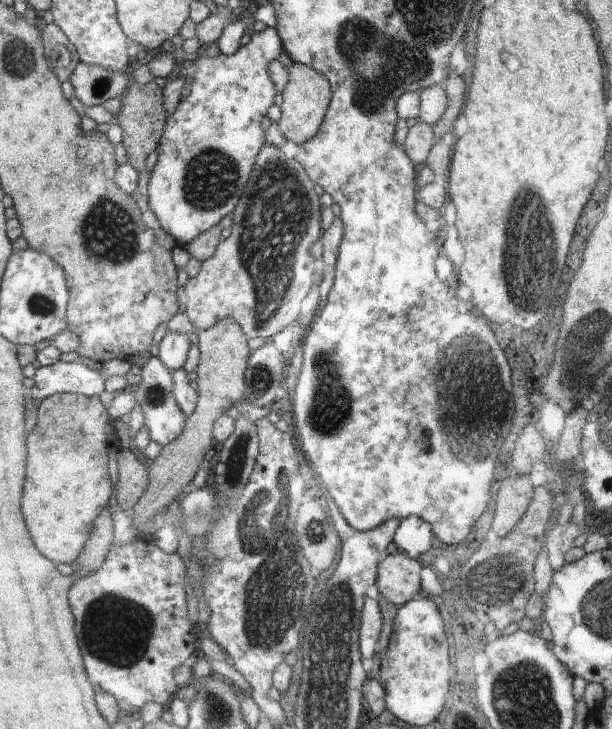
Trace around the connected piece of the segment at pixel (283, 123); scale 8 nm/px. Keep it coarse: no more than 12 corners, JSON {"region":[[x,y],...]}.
{"region":[[293,62],[277,123],[300,146],[316,136],[332,89]]}

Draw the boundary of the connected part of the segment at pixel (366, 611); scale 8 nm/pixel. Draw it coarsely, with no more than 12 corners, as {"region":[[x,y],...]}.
{"region":[[364,597],[359,626],[361,660],[374,656],[382,628],[378,600]]}

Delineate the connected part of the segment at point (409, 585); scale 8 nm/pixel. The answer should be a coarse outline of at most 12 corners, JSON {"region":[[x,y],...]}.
{"region":[[406,553],[378,563],[376,586],[400,606],[420,592],[420,563]]}

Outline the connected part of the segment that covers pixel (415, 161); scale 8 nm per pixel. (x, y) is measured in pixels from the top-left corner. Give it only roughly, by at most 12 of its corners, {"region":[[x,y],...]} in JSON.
{"region":[[409,128],[401,148],[420,169],[435,143],[433,128]]}

